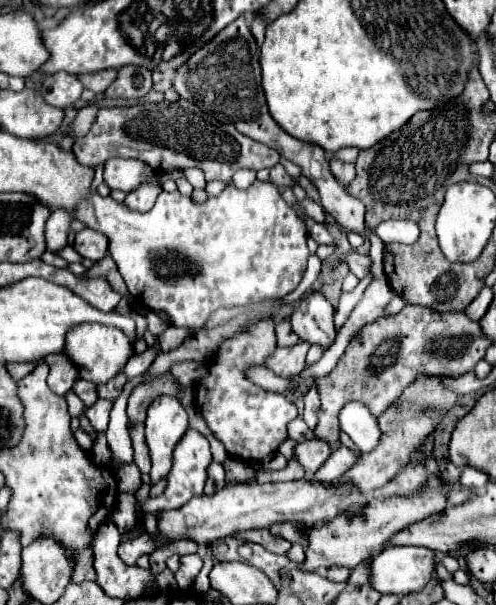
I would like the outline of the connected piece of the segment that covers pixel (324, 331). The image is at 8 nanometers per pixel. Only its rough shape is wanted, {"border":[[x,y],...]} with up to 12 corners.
{"border":[[311,293],[291,315],[299,339],[329,349],[335,311]]}

